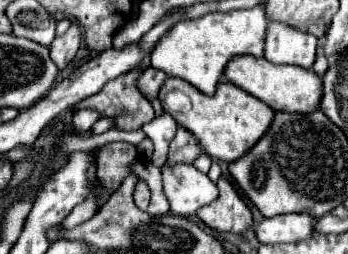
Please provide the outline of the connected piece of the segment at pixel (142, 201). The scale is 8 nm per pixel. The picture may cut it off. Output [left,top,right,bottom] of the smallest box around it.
[133,177,151,211]

